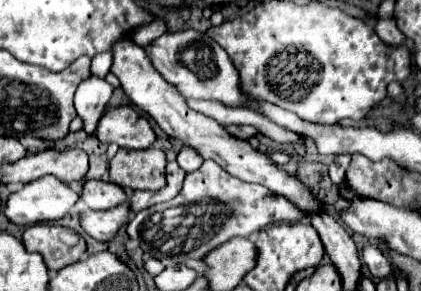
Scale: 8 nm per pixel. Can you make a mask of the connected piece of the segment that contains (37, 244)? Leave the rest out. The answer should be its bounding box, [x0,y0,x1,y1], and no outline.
[22,224,86,272]

